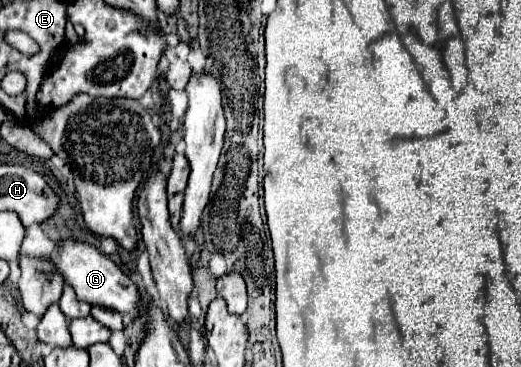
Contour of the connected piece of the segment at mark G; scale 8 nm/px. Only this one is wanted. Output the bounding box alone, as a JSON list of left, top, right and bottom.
[49,239,139,317]

